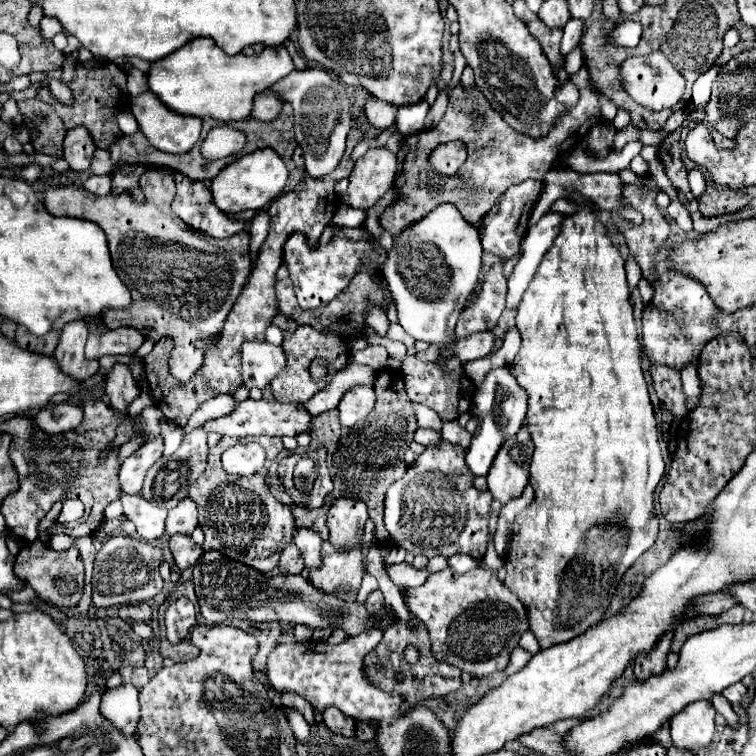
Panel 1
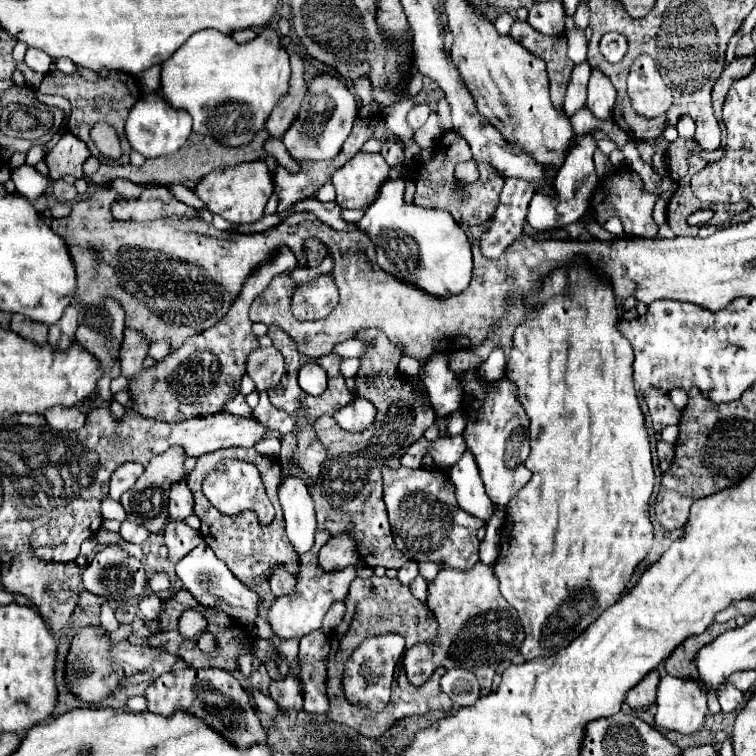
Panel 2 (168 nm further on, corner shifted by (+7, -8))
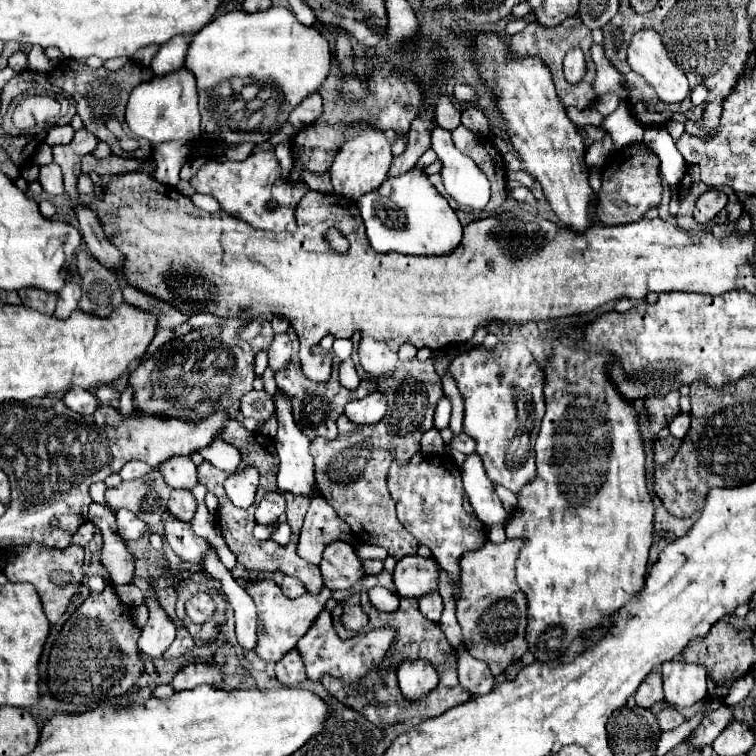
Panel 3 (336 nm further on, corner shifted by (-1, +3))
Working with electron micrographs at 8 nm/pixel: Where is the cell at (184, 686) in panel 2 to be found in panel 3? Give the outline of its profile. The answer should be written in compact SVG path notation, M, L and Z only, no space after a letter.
M197 661L197 663L183 665L171 681L171 687L175 691L193 689L197 685L213 685L217 689L223 689L225 687L225 677L223 677L223 673L217 665L207 665L207 663Z

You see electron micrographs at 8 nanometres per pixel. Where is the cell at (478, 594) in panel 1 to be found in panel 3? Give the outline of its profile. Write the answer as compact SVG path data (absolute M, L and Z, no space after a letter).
M509 539L499 545L487 541L481 549L461 557L461 577L457 581L461 589L461 597L457 599L461 617L457 621L463 629L467 651L475 659L485 661L493 675L501 675L507 665L527 651L527 599L515 581L515 561L521 545L521 541Z

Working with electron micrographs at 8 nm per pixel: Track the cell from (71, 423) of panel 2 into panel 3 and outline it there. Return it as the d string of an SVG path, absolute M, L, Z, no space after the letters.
M75 387L75 389L67 391L65 397L63 397L63 403L71 411L75 411L79 415L93 415L95 407L99 405L97 399L95 399L95 395L91 391L87 391L87 389L81 389L81 387Z

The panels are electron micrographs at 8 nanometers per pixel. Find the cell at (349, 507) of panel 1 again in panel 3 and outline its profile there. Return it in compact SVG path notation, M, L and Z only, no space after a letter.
M335 541L325 547L321 561L323 581L329 589L349 589L355 585L355 579L363 577L361 561L355 555L353 545L347 541Z

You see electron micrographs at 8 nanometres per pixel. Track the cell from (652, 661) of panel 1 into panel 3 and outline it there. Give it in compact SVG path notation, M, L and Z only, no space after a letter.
M657 669L649 673L649 677L645 677L645 681L641 683L641 689L637 689L635 693L635 701L645 709L649 709L657 701L663 701L663 681Z

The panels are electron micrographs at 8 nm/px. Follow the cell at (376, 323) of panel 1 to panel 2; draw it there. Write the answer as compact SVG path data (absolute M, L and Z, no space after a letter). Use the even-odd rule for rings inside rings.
M367 328L355 334L357 340L363 344L373 344L371 350L367 350L359 360L361 368L365 366L379 366L375 384L367 384L361 374L355 376L355 388L357 394L367 398L375 404L377 416L373 426L369 426L361 434L349 434L337 426L337 422L325 414L317 420L315 430L319 440L327 448L327 460L321 464L319 478L311 480L311 498L315 502L317 512L317 524L321 528L327 528L331 536L347 532L353 536L357 544L357 552L365 560L365 566L385 566L385 568L401 568L409 558L401 554L395 546L391 526L387 520L387 508L383 502L383 490L381 490L381 468L391 466L399 468L399 458L409 450L413 442L417 442L423 432L435 424L433 410L429 406L429 396L423 386L423 382L409 382L403 378L397 370L397 362L401 358L401 352L397 346L389 342L385 332L377 328ZM415 392L421 392L423 398L417 398Z

